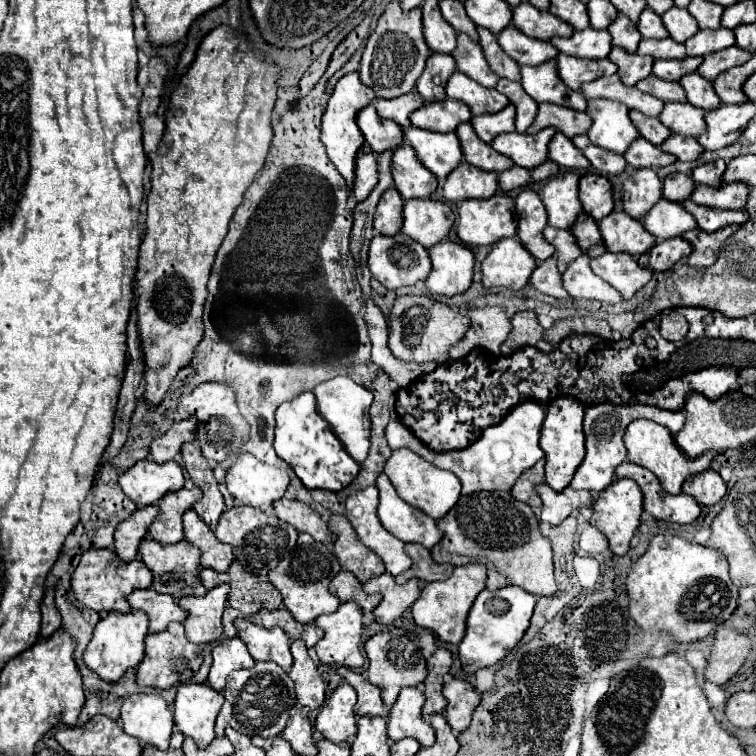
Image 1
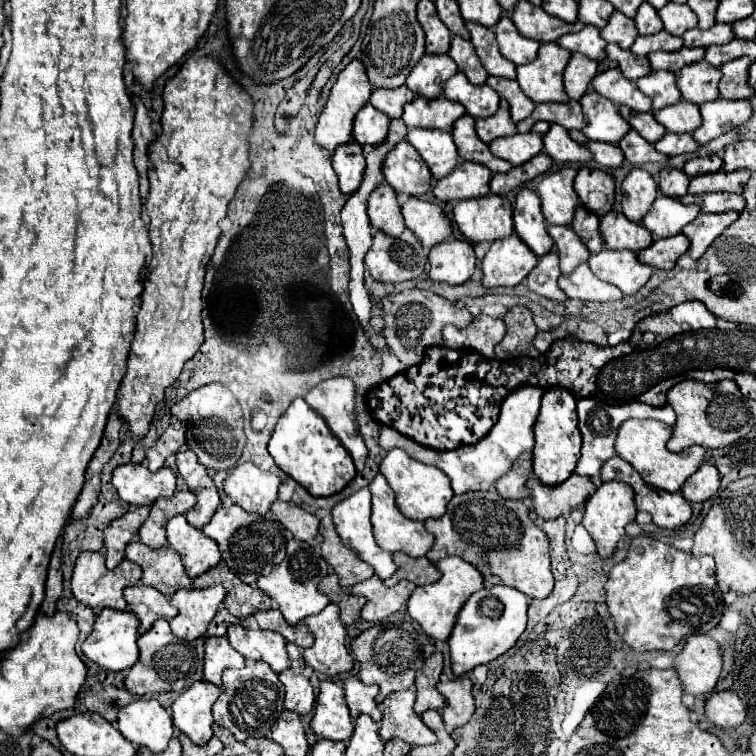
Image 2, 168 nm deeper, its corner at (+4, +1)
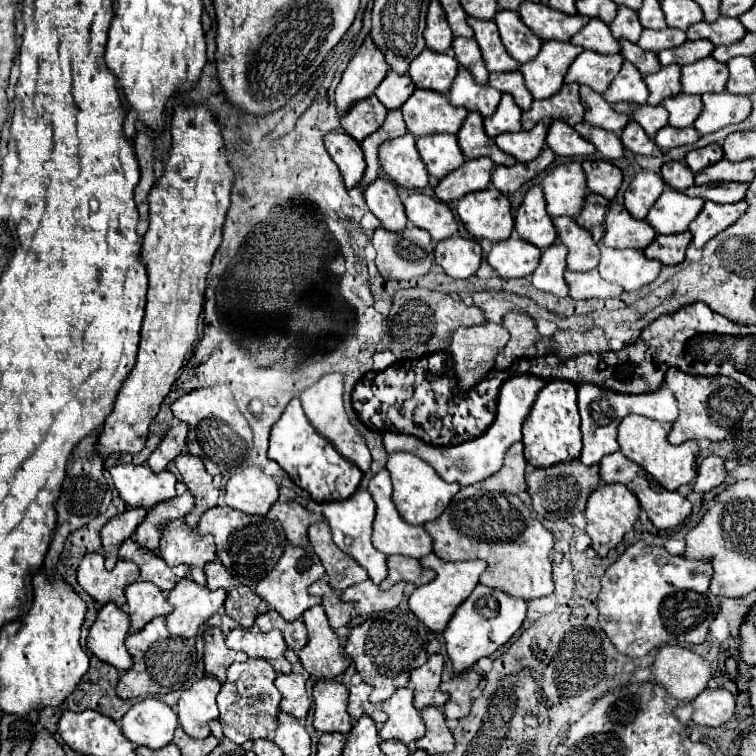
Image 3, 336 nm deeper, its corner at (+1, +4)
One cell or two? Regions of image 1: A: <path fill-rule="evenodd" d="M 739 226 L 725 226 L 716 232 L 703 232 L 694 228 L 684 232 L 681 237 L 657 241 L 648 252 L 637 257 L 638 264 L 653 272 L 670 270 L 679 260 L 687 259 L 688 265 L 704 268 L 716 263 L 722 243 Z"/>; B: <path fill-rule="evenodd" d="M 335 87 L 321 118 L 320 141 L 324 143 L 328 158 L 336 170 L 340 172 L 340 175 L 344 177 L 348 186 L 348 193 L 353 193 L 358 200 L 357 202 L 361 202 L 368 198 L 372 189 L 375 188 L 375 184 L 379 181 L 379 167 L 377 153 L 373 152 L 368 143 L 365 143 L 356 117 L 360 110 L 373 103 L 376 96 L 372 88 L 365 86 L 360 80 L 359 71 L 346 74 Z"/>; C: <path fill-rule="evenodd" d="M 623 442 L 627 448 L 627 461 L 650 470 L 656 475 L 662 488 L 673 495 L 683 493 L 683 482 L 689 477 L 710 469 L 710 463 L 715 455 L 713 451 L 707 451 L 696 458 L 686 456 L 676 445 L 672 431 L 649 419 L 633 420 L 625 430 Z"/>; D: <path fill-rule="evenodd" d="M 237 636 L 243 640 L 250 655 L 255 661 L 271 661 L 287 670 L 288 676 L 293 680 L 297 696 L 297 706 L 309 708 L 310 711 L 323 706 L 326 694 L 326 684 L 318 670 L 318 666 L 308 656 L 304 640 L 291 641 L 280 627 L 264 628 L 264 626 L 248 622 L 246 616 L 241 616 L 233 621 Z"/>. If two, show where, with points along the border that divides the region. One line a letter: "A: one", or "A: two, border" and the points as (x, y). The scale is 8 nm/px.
A: two, border (680, 237), (683, 237), (691, 245), (691, 251), (687, 258)
B: two, border (365, 143), (357, 150), (354, 157), (353, 192)
C: one
D: two, border (291, 641), (290, 653), (292, 663), (288, 671)

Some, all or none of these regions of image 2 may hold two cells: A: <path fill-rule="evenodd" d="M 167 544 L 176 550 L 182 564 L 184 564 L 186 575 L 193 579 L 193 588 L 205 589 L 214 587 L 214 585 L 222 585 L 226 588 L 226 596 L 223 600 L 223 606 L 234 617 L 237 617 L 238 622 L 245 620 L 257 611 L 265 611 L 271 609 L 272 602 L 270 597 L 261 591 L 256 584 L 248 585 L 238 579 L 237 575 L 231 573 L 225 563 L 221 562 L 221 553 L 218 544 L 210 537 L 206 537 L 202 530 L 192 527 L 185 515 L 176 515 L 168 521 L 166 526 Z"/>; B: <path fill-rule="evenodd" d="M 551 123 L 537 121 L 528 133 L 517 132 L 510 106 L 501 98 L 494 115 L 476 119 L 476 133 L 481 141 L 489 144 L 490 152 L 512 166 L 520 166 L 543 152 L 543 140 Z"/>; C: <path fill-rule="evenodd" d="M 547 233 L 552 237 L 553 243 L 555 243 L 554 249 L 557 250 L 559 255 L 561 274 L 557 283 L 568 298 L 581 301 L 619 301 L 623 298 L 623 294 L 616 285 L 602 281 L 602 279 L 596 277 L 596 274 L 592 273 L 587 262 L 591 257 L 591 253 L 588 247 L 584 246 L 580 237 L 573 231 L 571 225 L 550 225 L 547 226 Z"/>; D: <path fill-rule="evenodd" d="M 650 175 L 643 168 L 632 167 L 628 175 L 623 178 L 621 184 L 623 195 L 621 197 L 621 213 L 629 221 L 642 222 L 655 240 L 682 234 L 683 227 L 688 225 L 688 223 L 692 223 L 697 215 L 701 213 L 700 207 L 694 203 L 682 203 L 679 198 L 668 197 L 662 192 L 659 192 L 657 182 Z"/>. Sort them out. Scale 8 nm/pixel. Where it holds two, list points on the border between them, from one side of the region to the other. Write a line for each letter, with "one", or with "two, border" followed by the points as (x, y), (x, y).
A: two, border (220, 562), (218, 561), (193, 579)
B: two, border (516, 132), (506, 136), (497, 136), (489, 144)
C: two, border (587, 262), (582, 262), (570, 274), (561, 274)
D: two, border (659, 192), (641, 218), (641, 221)

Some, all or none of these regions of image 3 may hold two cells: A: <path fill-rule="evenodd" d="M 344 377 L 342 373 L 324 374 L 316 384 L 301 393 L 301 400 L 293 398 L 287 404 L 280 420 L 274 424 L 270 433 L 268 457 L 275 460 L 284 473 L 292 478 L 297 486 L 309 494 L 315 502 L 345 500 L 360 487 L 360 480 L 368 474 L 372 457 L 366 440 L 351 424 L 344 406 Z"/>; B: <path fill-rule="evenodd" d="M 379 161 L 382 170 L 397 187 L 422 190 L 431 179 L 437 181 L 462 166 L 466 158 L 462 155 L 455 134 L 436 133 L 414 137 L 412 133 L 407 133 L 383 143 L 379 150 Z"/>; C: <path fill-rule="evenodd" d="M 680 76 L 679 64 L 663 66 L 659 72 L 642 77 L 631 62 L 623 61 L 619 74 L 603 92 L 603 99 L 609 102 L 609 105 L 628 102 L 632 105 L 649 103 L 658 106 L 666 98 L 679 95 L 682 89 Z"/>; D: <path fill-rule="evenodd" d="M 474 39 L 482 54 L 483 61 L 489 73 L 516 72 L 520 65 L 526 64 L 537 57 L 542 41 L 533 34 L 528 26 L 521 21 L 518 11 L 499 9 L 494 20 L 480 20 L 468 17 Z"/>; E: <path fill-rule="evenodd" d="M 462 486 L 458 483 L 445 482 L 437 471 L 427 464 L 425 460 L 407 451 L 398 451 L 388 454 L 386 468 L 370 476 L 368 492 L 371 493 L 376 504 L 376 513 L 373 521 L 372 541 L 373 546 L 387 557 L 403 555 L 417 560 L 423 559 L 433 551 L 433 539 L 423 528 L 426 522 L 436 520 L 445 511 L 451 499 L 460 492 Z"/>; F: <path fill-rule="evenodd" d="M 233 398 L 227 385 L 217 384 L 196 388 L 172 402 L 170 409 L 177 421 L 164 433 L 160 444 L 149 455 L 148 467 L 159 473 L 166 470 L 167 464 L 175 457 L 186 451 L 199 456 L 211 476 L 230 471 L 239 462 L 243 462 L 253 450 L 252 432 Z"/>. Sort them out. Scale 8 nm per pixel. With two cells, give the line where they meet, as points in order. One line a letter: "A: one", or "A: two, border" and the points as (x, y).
A: two, border (301, 400), (302, 410), (308, 421), (341, 454), (366, 474)
B: two, border (416, 137), (416, 149), (426, 172), (431, 178)
C: two, border (644, 77), (643, 81), (648, 90), (647, 102)
D: two, border (494, 20), (504, 49), (519, 65)
E: two, border (386, 468), (391, 483), (392, 492), (390, 494), (396, 510), (410, 523), (422, 525)
F: two, border (177, 421), (182, 420), (187, 425), (186, 450)

